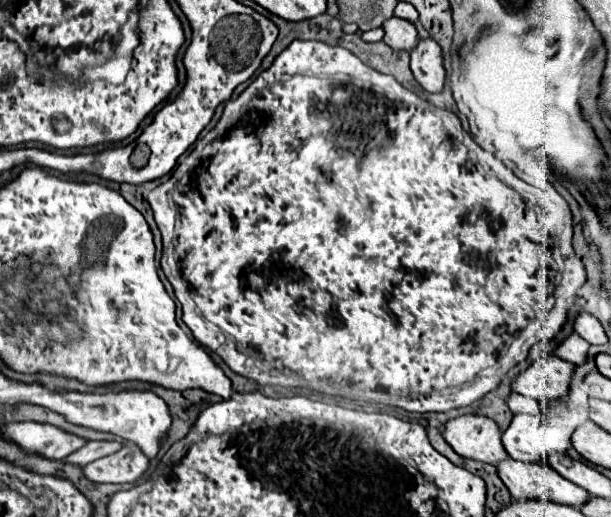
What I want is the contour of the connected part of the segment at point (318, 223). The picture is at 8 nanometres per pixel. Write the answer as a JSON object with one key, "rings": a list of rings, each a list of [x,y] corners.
{"rings":[[[293,40],[293,42],[291,42],[291,44],[289,44],[289,46],[287,46],[287,48],[285,48],[285,50],[283,50],[283,52],[281,52],[281,54],[279,54],[279,56],[277,56],[277,58],[275,58],[275,62],[273,62],[273,64],[271,64],[271,68],[269,68],[269,70],[265,70],[265,72],[261,72],[261,74],[259,74],[259,76],[257,76],[257,78],[255,78],[255,80],[253,80],[253,82],[251,82],[251,84],[249,84],[249,86],[247,86],[247,88],[245,88],[245,90],[243,90],[243,92],[241,92],[241,94],[239,94],[239,96],[237,96],[237,100],[229,100],[229,102],[227,102],[227,104],[225,104],[225,110],[223,110],[223,116],[221,116],[221,120],[219,120],[219,122],[217,122],[217,126],[215,126],[215,128],[213,128],[213,130],[211,130],[211,132],[209,132],[209,134],[207,134],[207,136],[205,136],[205,140],[203,140],[203,150],[201,150],[201,152],[199,152],[199,158],[197,158],[197,160],[195,160],[195,164],[193,164],[193,166],[191,166],[191,168],[189,168],[189,170],[187,170],[187,172],[185,172],[185,174],[183,174],[183,176],[181,176],[181,178],[179,178],[179,184],[175,184],[175,178],[177,178],[177,168],[175,168],[175,172],[173,172],[173,174],[171,174],[171,176],[169,176],[169,180],[167,180],[167,182],[163,182],[163,184],[159,184],[159,186],[157,186],[157,188],[155,188],[155,190],[151,190],[151,194],[149,194],[149,198],[147,198],[147,200],[149,200],[149,204],[151,204],[151,208],[153,208],[153,214],[155,214],[155,221],[156,221],[156,224],[157,224],[157,225],[158,225],[158,228],[159,228],[159,230],[161,230],[161,234],[163,234],[163,258],[161,258],[161,268],[163,268],[163,270],[165,270],[165,276],[167,276],[167,280],[169,280],[169,282],[171,282],[171,286],[173,286],[173,290],[175,290],[175,296],[177,296],[177,300],[179,300],[179,302],[181,302],[181,304],[183,304],[183,322],[185,322],[185,324],[187,324],[187,326],[189,326],[189,330],[191,330],[191,332],[193,332],[193,336],[195,336],[195,338],[197,338],[197,340],[199,340],[199,342],[201,342],[201,344],[203,344],[203,346],[207,346],[207,348],[209,348],[209,350],[213,350],[213,352],[215,352],[215,354],[219,354],[219,356],[221,356],[221,358],[223,358],[223,362],[225,362],[225,364],[227,364],[227,366],[229,366],[229,368],[231,368],[231,370],[233,370],[233,372],[237,372],[237,374],[241,374],[241,376],[245,376],[245,378],[251,378],[251,380],[255,380],[255,382],[257,382],[257,384],[261,384],[261,386],[289,386],[289,388],[297,388],[297,386],[299,386],[299,388],[311,388],[311,390],[319,390],[319,392],[323,392],[323,394],[331,394],[331,396],[343,396],[343,398],[351,398],[351,400],[363,400],[363,402],[381,402],[381,404],[387,404],[387,406],[397,406],[397,408],[403,408],[403,410],[407,410],[407,412],[447,412],[447,410],[451,410],[451,408],[465,408],[465,406],[471,406],[471,404],[473,404],[473,402],[479,402],[479,400],[481,400],[481,398],[483,398],[483,396],[485,396],[485,394],[489,394],[489,392],[493,392],[493,390],[495,390],[495,388],[497,388],[497,386],[499,386],[499,382],[501,382],[501,378],[503,378],[503,376],[505,376],[505,374],[507,374],[507,372],[509,372],[509,370],[511,370],[511,368],[513,368],[513,366],[517,366],[517,364],[519,364],[519,362],[523,362],[523,360],[525,360],[525,358],[527,358],[527,354],[529,354],[529,350],[531,350],[531,348],[533,348],[533,346],[535,346],[535,344],[537,344],[537,342],[541,342],[541,341],[548,341],[548,340],[551,340],[551,339],[553,339],[553,338],[555,338],[555,336],[556,336],[556,335],[557,335],[557,332],[561,332],[561,330],[562,330],[562,328],[563,328],[563,324],[565,324],[565,322],[567,322],[567,312],[569,312],[569,308],[571,308],[571,306],[572,306],[572,305],[573,305],[573,304],[574,304],[574,302],[575,302],[575,300],[576,300],[576,298],[577,298],[577,292],[578,292],[578,290],[579,290],[579,289],[580,289],[580,288],[581,288],[581,287],[582,287],[582,286],[583,286],[583,284],[585,284],[585,282],[587,282],[587,274],[585,274],[585,268],[583,268],[583,262],[581,262],[581,258],[577,258],[577,255],[576,255],[576,254],[575,254],[575,251],[574,251],[574,249],[573,249],[573,246],[572,246],[572,237],[573,237],[573,218],[572,218],[572,213],[571,213],[571,210],[570,210],[570,208],[569,208],[569,205],[568,205],[568,203],[567,203],[567,202],[566,202],[566,201],[565,201],[565,199],[564,199],[564,198],[563,198],[563,197],[562,197],[562,196],[561,196],[561,195],[560,195],[560,194],[559,194],[559,193],[558,193],[558,192],[557,192],[557,191],[556,191],[556,190],[555,190],[555,189],[554,189],[554,188],[549,188],[549,193],[548,193],[548,195],[547,195],[547,194],[542,194],[542,195],[545,195],[545,197],[544,197],[544,196],[542,196],[542,197],[540,197],[540,196],[539,196],[539,194],[538,194],[538,195],[537,195],[537,194],[535,194],[535,193],[537,193],[537,190],[536,190],[536,189],[537,189],[537,188],[534,188],[534,187],[533,187],[533,186],[532,186],[532,185],[530,185],[530,184],[527,184],[527,183],[526,183],[526,182],[524,182],[524,181],[522,181],[522,180],[520,180],[520,179],[519,179],[519,178],[518,178],[518,177],[517,177],[517,176],[516,176],[516,175],[515,175],[515,174],[514,174],[514,173],[513,173],[513,172],[512,172],[512,171],[511,171],[511,170],[509,170],[509,169],[508,169],[508,168],[507,168],[507,167],[505,167],[505,165],[504,165],[504,164],[503,164],[503,163],[502,163],[502,162],[501,162],[501,161],[499,161],[499,160],[498,160],[498,159],[497,159],[497,158],[496,158],[496,157],[495,157],[495,156],[494,156],[494,155],[493,155],[493,154],[492,154],[492,153],[489,153],[489,152],[487,152],[487,151],[484,151],[484,150],[483,150],[483,149],[482,149],[482,148],[481,148],[481,147],[480,147],[480,146],[479,146],[479,145],[478,145],[478,144],[477,144],[477,143],[476,143],[476,142],[475,142],[475,141],[474,141],[474,139],[473,139],[473,138],[472,138],[472,137],[471,137],[471,135],[470,135],[470,134],[469,134],[469,138],[471,138],[471,140],[473,140],[473,144],[475,144],[475,148],[473,148],[473,144],[471,144],[471,148],[463,148],[463,144],[459,144],[459,140],[463,140],[463,138],[461,138],[461,136],[459,136],[459,134],[461,134],[461,132],[463,132],[463,130],[464,130],[464,129],[463,129],[463,127],[462,127],[462,124],[461,124],[461,121],[460,121],[460,119],[459,119],[459,118],[458,118],[458,117],[457,117],[457,115],[456,115],[456,114],[455,114],[455,113],[453,113],[453,112],[450,112],[450,111],[444,111],[444,112],[440,112],[440,110],[438,110],[438,108],[435,108],[435,106],[431,106],[431,104],[429,104],[429,102],[427,102],[427,100],[423,100],[423,98],[419,98],[419,96],[417,96],[417,94],[413,94],[413,92],[409,92],[409,90],[405,90],[405,88],[403,88],[403,86],[401,86],[401,84],[399,84],[399,82],[397,82],[397,80],[395,80],[395,78],[393,78],[393,76],[387,76],[387,74],[381,74],[381,72],[377,72],[377,70],[373,70],[373,68],[371,68],[371,66],[367,66],[367,64],[365,64],[365,62],[361,62],[361,60],[359,60],[359,58],[357,58],[357,56],[355,56],[355,54],[353,54],[353,52],[349,52],[349,50],[347,50],[347,48],[343,48],[343,46],[329,46],[329,44],[325,44],[325,42],[313,42],[313,40]]]}

